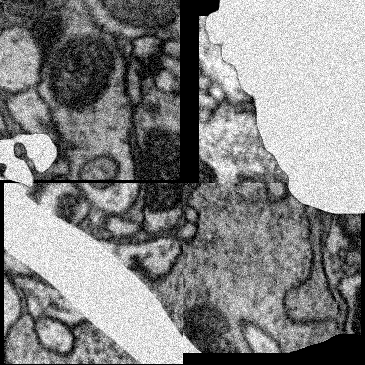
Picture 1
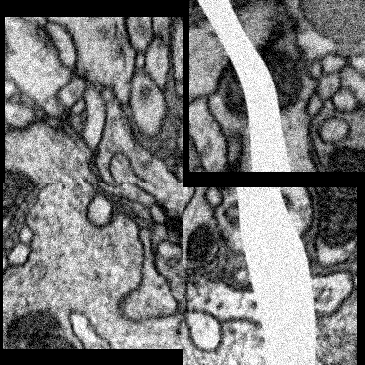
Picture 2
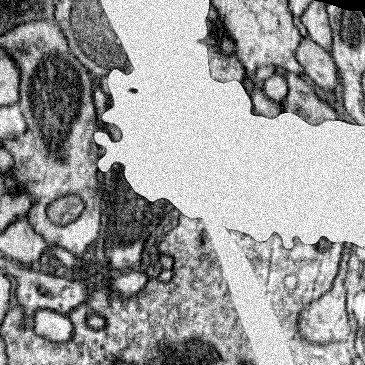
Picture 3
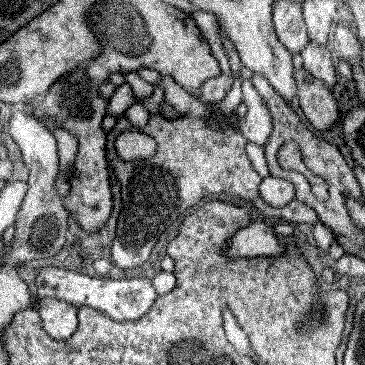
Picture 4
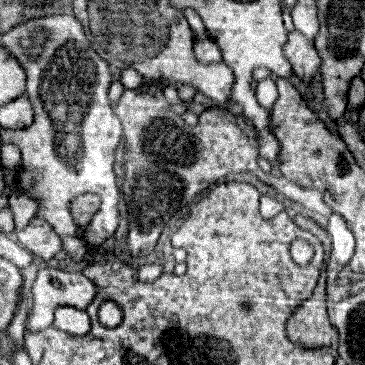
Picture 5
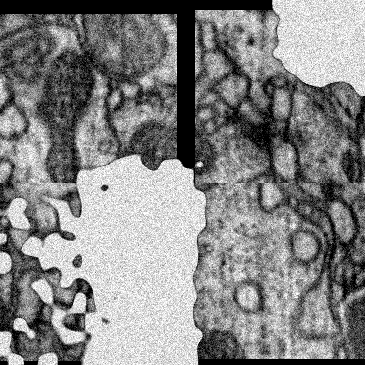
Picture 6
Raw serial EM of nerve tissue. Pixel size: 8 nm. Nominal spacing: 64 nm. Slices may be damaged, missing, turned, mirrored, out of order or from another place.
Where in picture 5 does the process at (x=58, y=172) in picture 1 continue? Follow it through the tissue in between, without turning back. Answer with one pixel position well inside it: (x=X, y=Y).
(x=24, y=208)

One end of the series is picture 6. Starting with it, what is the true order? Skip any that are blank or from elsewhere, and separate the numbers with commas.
6, 5, 3, 1, 2, 4

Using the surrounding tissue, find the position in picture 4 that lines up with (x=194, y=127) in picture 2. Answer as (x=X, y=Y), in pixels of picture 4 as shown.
(x=17, y=134)

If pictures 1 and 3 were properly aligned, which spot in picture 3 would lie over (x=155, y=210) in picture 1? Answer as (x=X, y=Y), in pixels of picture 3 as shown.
(x=113, y=251)

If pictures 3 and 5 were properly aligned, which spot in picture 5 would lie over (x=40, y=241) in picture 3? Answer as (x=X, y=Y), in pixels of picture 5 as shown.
(x=59, y=235)

